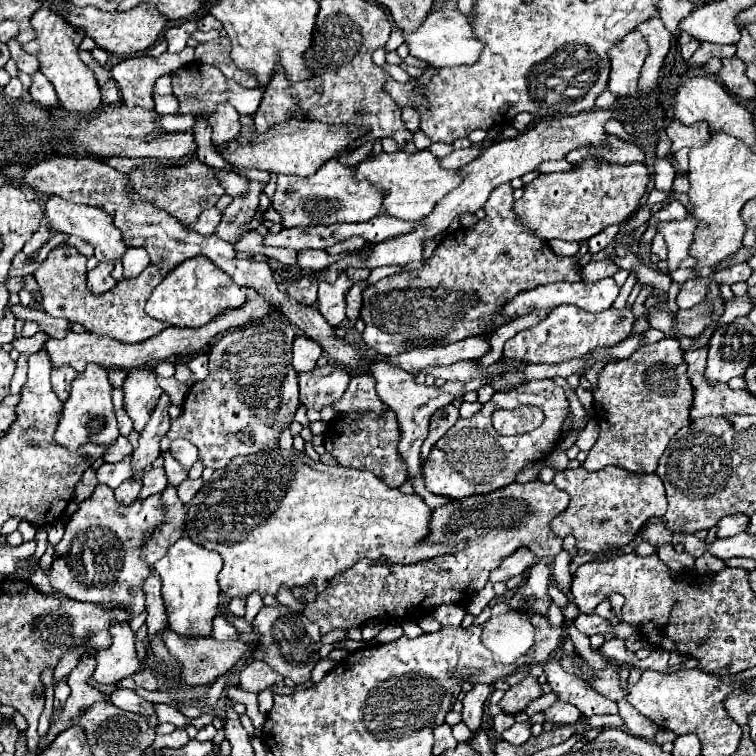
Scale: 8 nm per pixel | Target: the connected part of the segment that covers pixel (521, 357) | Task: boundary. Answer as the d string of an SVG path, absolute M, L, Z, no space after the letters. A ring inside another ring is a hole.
M557 306L553 312L547 314L541 322L533 328L517 332L513 338L505 342L503 358L505 360L519 360L521 364L527 362L563 362L569 358L581 358L595 346L615 346L625 340L635 326L637 318L631 308L609 308L599 314L585 312L577 306ZM557 348L557 350L549 350Z

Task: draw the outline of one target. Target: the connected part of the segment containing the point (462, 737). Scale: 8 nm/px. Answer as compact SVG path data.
M459 722L459 724L453 726L453 736L455 736L457 742L467 742L467 740L471 740L473 732L469 730L469 726L465 722Z

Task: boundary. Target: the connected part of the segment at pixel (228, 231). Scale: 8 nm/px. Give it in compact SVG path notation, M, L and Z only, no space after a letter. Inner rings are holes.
M249 182L247 194L241 198L233 198L233 202L223 210L223 220L215 230L219 238L227 242L235 242L241 234L249 232L247 222L255 216L263 188L265 188L263 182Z

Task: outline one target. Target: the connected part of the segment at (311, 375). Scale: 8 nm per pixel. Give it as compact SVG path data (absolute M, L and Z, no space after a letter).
M315 366L311 372L299 374L299 400L307 408L321 410L327 404L333 404L345 392L351 374L337 366Z

